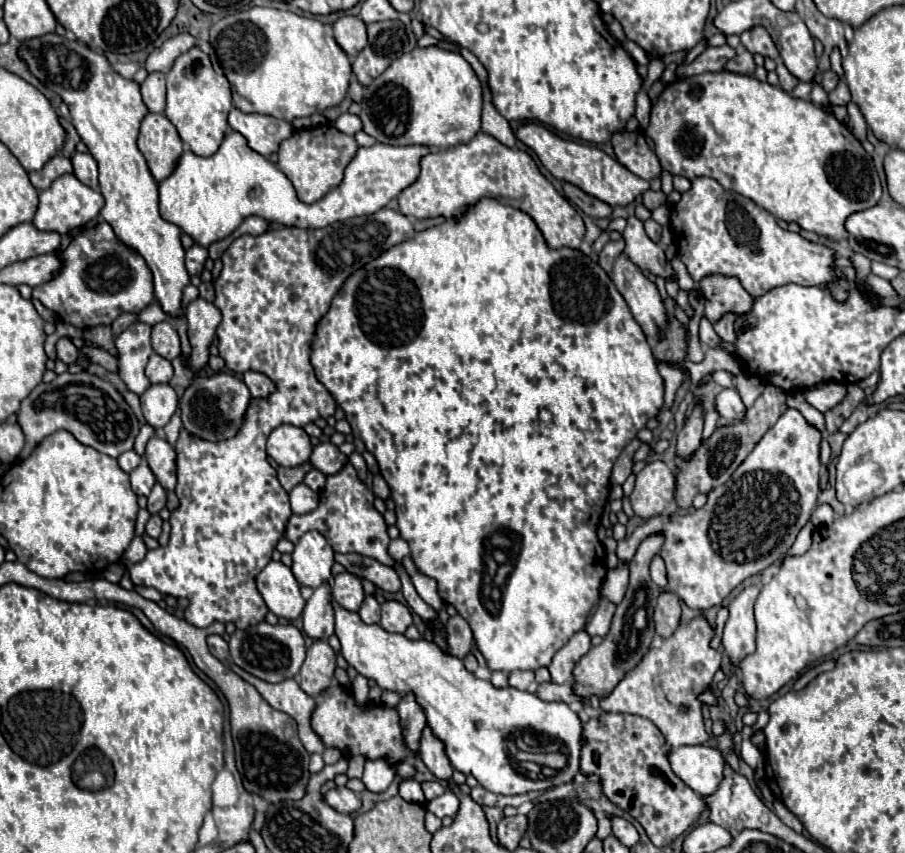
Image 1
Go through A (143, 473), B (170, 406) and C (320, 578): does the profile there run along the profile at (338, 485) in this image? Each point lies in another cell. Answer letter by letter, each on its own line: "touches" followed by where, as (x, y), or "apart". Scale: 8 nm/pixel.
A: apart
B: apart
C: touches (322, 535)

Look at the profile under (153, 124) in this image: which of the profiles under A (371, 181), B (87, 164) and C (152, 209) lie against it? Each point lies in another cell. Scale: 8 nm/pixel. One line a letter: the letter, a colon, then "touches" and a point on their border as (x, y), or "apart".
A: touches (173, 169)
B: apart
C: touches (142, 153)

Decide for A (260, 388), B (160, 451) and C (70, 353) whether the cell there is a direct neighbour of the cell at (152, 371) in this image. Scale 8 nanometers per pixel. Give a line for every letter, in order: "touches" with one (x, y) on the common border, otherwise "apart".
A: apart
B: apart
C: apart

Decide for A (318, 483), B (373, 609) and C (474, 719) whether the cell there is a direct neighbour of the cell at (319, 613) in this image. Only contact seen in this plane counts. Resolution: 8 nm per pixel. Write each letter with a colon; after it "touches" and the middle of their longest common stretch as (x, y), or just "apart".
A: apart
B: apart
C: touches (333, 616)

